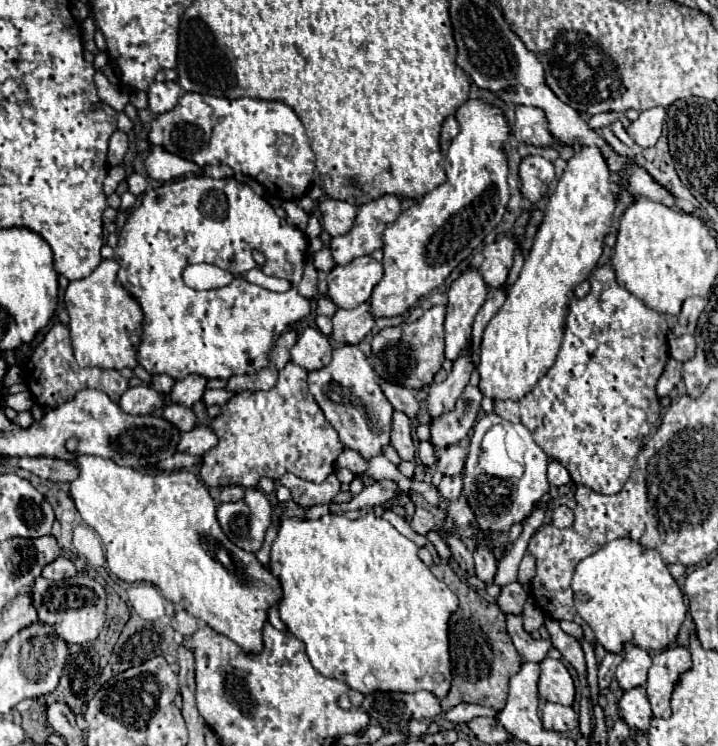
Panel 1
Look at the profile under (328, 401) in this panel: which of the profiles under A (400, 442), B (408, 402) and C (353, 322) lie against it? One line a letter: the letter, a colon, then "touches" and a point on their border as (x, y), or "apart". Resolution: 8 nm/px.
A: touches (392, 428)
B: touches (386, 396)
C: touches (347, 344)

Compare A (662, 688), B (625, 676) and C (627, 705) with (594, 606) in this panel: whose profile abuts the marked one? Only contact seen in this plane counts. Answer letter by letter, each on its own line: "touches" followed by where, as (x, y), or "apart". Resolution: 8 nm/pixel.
A: touches (663, 649)
B: touches (636, 646)
C: apart

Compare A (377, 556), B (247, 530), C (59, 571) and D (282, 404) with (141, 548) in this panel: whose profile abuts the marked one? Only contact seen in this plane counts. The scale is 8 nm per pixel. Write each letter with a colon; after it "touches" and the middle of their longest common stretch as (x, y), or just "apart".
A: touches (279, 582)
B: touches (227, 536)
C: apart
D: touches (202, 481)

